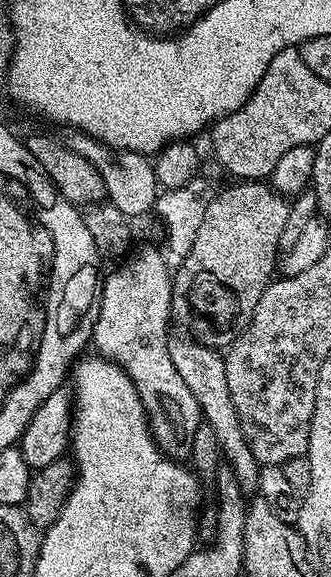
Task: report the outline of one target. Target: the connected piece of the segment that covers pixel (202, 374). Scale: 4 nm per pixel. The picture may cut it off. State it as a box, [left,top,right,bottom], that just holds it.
[169,332,259,492]

